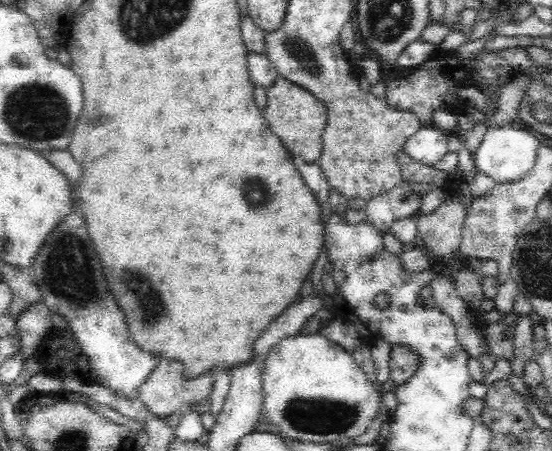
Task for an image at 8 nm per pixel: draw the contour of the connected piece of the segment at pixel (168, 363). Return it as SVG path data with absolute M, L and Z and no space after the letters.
M160 358L156 368L150 373L146 382L141 386L138 396L146 405L146 408L159 416L166 418L170 416L174 410L178 410L180 406L188 404L197 405L202 398L206 398L214 386L214 371L206 370L202 374L198 374L196 378L186 378L183 374L183 364L181 360L174 358Z

